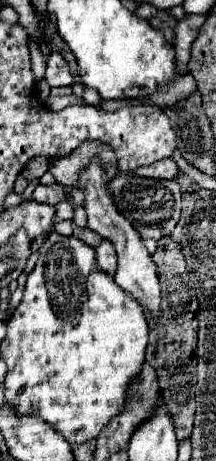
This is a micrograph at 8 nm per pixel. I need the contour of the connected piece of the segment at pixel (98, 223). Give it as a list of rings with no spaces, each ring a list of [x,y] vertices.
[[[89,167],[89,171],[81,173],[81,187],[85,187],[85,211],[87,211],[87,227],[95,233],[99,233],[103,239],[111,241],[117,249],[119,255],[119,265],[117,265],[117,273],[115,273],[115,281],[117,285],[127,291],[129,295],[133,295],[141,305],[149,307],[149,311],[153,313],[153,317],[159,315],[159,303],[161,303],[161,287],[159,287],[159,277],[157,277],[157,267],[151,261],[149,251],[143,245],[141,235],[137,235],[137,231],[133,231],[133,225],[117,211],[117,207],[113,207],[113,199],[109,199],[109,189],[105,183],[105,175],[101,175],[101,167]]]

